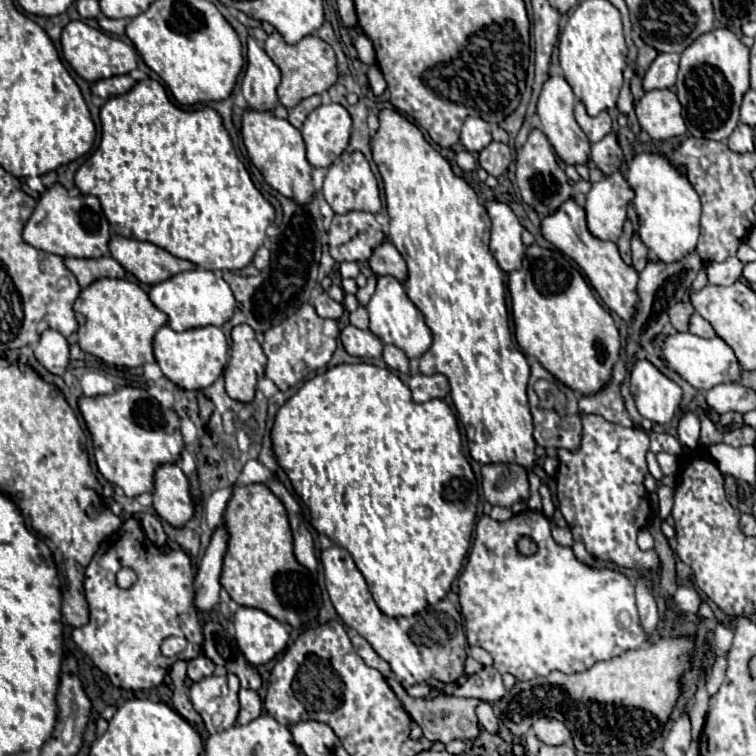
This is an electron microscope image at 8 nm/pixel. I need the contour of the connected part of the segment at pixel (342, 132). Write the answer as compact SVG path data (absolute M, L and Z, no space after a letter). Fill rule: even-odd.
M338 105L316 107L302 125L302 137L306 143L306 159L310 165L332 165L348 145L352 119L348 111Z

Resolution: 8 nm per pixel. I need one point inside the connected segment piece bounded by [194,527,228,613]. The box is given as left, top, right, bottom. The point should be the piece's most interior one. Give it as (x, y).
(206, 585)

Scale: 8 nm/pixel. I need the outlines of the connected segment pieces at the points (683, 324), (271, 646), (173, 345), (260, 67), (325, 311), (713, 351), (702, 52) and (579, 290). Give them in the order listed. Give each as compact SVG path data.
M690 301L684 303L676 303L674 307L670 307L670 323L676 331L688 331L688 319L694 313L694 307L690 305Z
M238 607L238 611L234 613L232 623L236 627L238 647L240 647L240 651L244 653L244 657L252 665L264 665L264 663L268 663L272 657L276 657L288 645L288 639L290 639L288 629L280 621L276 621L274 617L270 617L268 613L264 613L260 609L254 609L254 607Z
M160 327L154 335L154 357L162 373L182 389L204 389L210 387L224 371L228 361L228 343L220 327L194 327L188 331L172 331L170 327Z
M248 37L246 51L246 73L242 81L242 93L250 107L272 109L276 103L276 87L280 83L280 69L272 63L266 51Z
M322 291L314 299L314 307L316 307L318 317L322 317L322 319L340 319L344 313L344 307L340 303L336 303L326 291Z
M672 333L664 337L660 357L668 363L672 371L676 371L686 383L690 383L698 391L708 391L720 383L734 383L740 377L740 367L734 351L720 337L702 339L692 333Z
M726 27L704 33L682 53L676 95L686 111L688 131L698 131L698 135L714 141L724 141L730 137L738 125L742 95L750 87L748 69L748 47L744 47L740 39Z
M534 243L524 255L522 269L508 273L508 291L512 297L512 317L516 327L514 333L520 349L526 355L536 357L544 369L548 369L570 389L580 391L582 395L596 393L610 379L612 367L618 361L620 333L610 313L596 301L590 285L584 281L572 259L560 251L550 251Z

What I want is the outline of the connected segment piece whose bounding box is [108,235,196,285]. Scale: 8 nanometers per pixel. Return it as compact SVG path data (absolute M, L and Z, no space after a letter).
M120 235L110 237L108 249L110 249L110 255L128 273L132 273L140 283L148 283L148 285L166 281L168 277L172 277L176 273L196 267L194 263L178 259L152 243L126 239Z

